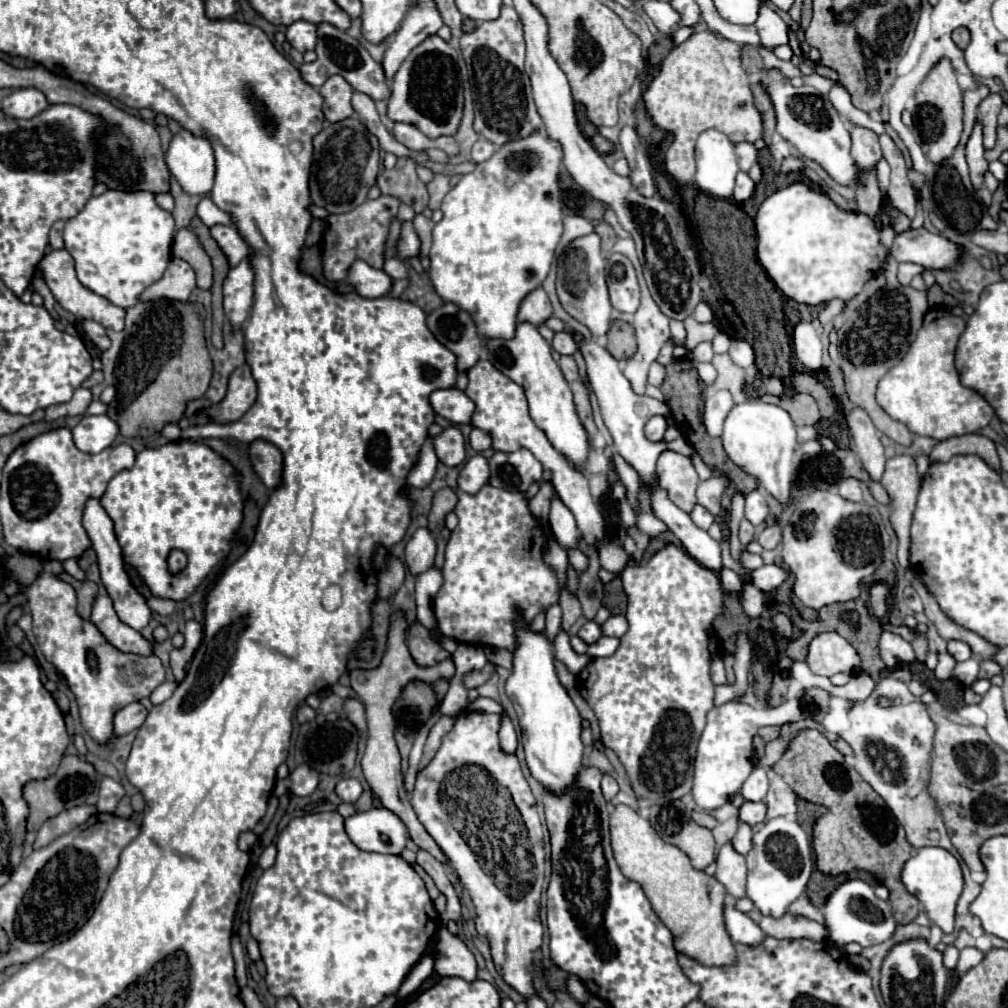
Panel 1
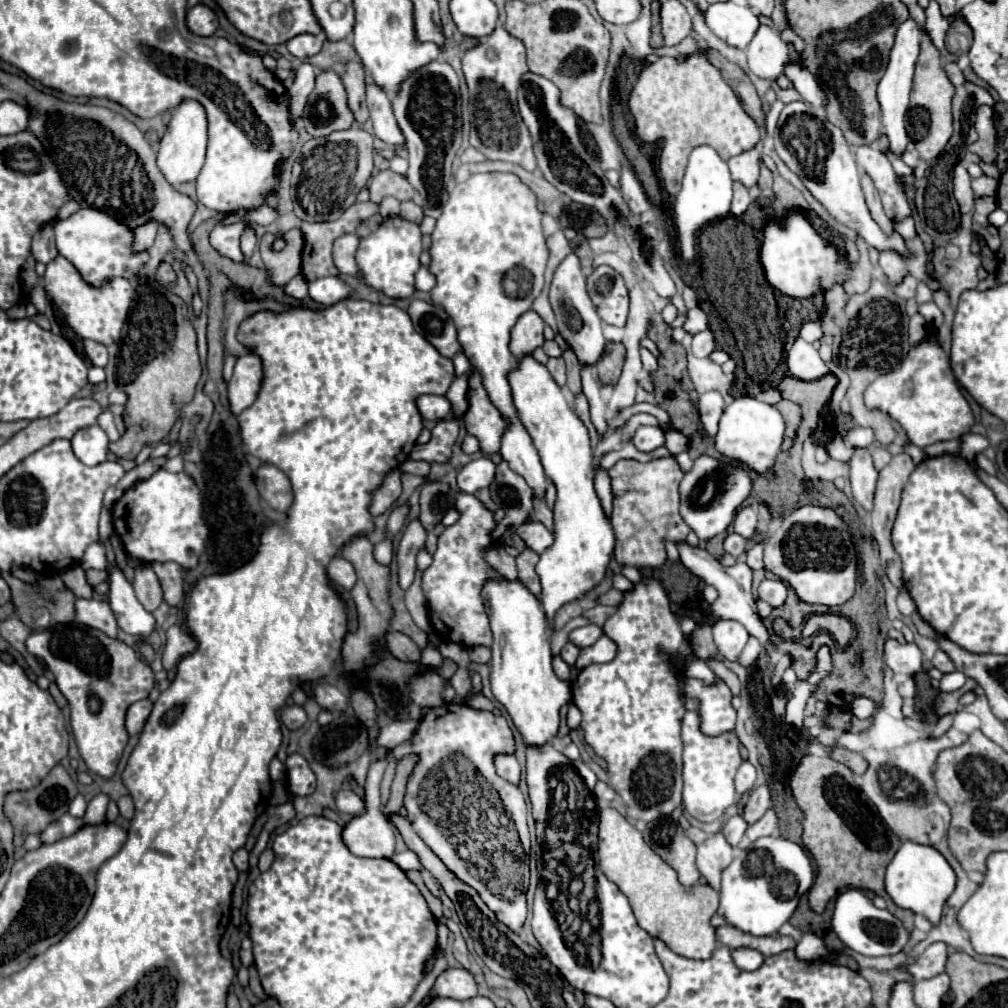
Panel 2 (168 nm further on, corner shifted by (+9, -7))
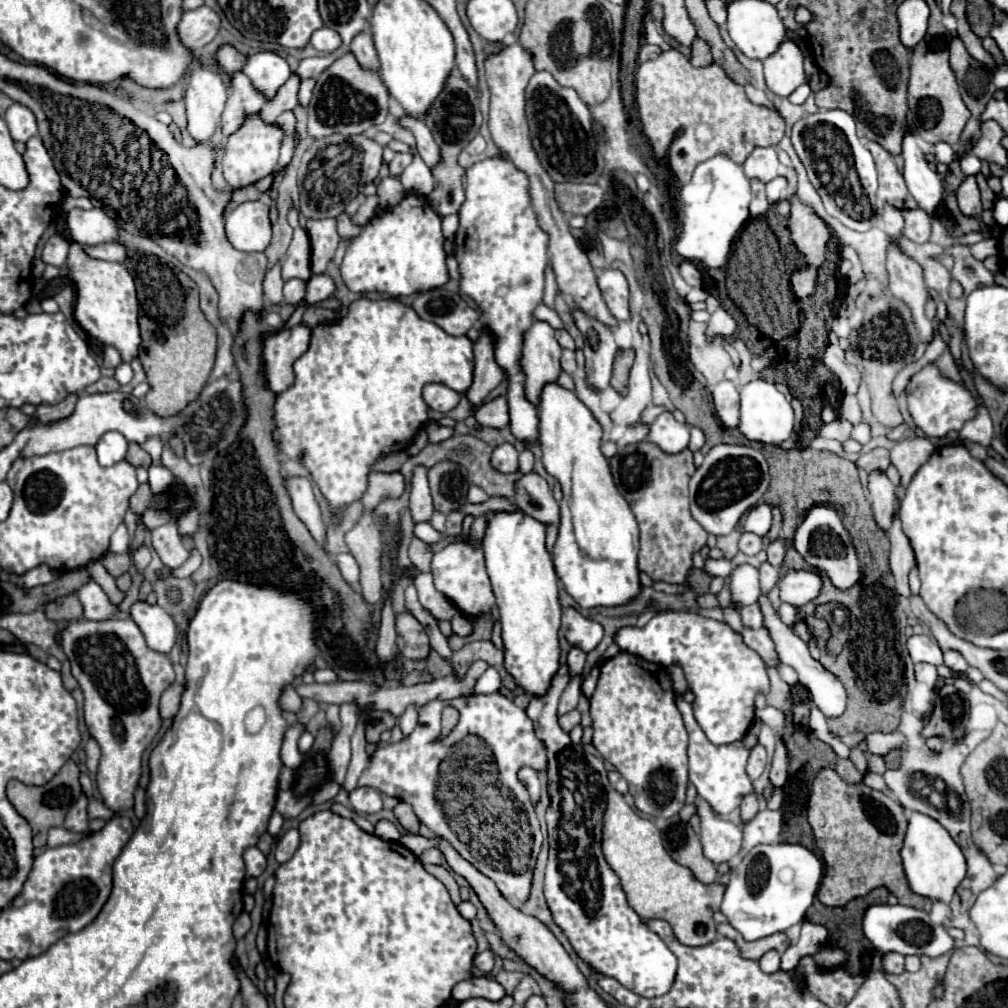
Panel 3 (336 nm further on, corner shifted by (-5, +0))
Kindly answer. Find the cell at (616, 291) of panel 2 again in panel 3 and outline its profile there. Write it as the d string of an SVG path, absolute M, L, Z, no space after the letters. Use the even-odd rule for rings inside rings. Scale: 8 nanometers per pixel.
M602 269L598 273L598 285L610 313L622 321L630 319L630 289L620 269Z

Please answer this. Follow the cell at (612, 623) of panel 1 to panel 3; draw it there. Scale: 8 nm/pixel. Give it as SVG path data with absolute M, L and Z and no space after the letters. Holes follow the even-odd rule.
M570 607L562 613L562 633L570 645L576 645L584 651L592 651L600 643L604 629L600 623L582 617L576 609Z

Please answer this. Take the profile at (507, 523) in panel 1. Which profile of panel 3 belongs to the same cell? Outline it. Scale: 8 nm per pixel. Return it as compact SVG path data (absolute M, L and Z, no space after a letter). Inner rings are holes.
M466 543L464 545L446 545L440 553L432 557L432 575L434 585L440 593L444 593L462 613L476 617L480 613L496 615L496 599L492 597L490 579L482 561L482 543Z

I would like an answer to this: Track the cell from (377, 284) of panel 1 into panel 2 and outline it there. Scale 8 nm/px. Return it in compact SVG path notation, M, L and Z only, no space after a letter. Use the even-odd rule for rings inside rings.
M336 276L320 278L320 280L314 280L310 284L308 296L314 298L316 302L324 304L324 306L332 306L332 304L336 304L336 302L350 296L350 286L344 284L342 280L338 280Z

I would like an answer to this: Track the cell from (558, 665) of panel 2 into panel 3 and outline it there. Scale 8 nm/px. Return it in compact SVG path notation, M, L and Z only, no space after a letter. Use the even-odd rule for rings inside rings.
M562 665L558 669L558 677L554 677L554 685L546 697L530 699L526 707L526 715L534 721L536 737L544 743L548 753L548 793L550 793L550 815L546 815L548 823L548 839L550 839L550 857L546 867L546 883L544 897L552 911L554 923L564 931L570 945L578 953L578 957L596 973L604 977L616 979L626 989L634 991L642 997L660 997L666 995L676 981L676 957L666 947L666 943L648 927L648 923L628 905L626 891L618 879L618 875L610 869L602 853L602 829L604 829L604 813L606 813L606 787L608 787L608 771L604 769L604 761L592 753L580 749L580 745L572 743L568 733L562 731L556 717L556 705L560 693L570 683L570 667Z

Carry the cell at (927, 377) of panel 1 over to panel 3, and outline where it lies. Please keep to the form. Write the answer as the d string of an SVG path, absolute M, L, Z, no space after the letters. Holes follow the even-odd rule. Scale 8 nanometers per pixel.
M928 363L916 375L912 375L910 383L906 385L906 397L908 411L926 437L944 437L948 431L960 431L966 421L976 417L978 403L972 393L962 383L942 377L940 369L934 363Z

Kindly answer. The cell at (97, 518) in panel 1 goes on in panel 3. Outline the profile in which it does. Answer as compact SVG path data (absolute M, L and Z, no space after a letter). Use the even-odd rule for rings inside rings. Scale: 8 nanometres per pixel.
M136 601L130 607L130 615L144 633L150 649L158 653L168 653L172 649L176 641L176 623L160 605Z

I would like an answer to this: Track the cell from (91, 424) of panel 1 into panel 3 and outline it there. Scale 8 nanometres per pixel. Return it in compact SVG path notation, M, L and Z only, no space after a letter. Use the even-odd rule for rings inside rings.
M108 431L96 443L98 461L104 467L110 467L110 465L114 465L126 457L126 447L128 447L128 441L126 441L126 437L122 437L122 433Z

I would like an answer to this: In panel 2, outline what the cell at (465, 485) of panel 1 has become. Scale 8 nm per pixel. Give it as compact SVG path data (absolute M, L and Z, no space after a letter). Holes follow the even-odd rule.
M488 456L472 460L458 472L458 488L462 492L474 494L474 492L490 486L494 472L496 472L496 464Z

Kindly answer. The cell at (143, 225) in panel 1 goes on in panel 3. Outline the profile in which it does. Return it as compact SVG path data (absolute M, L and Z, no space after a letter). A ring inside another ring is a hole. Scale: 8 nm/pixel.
M94 207L90 211L72 209L66 217L66 225L72 241L80 245L98 245L98 243L116 243L118 241L118 223L108 217L102 209Z

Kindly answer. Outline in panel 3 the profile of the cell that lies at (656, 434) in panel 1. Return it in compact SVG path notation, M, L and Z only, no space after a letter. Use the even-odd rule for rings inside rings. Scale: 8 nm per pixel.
M662 413L656 417L656 421L650 425L648 441L658 445L666 453L680 453L688 447L688 425L678 423L672 413Z

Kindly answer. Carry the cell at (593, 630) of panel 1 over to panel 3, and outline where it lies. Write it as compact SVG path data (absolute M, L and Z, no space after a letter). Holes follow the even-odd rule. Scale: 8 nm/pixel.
M572 647L572 651L568 653L568 665L570 665L572 675L582 673L582 669L586 665L586 653L580 647Z

